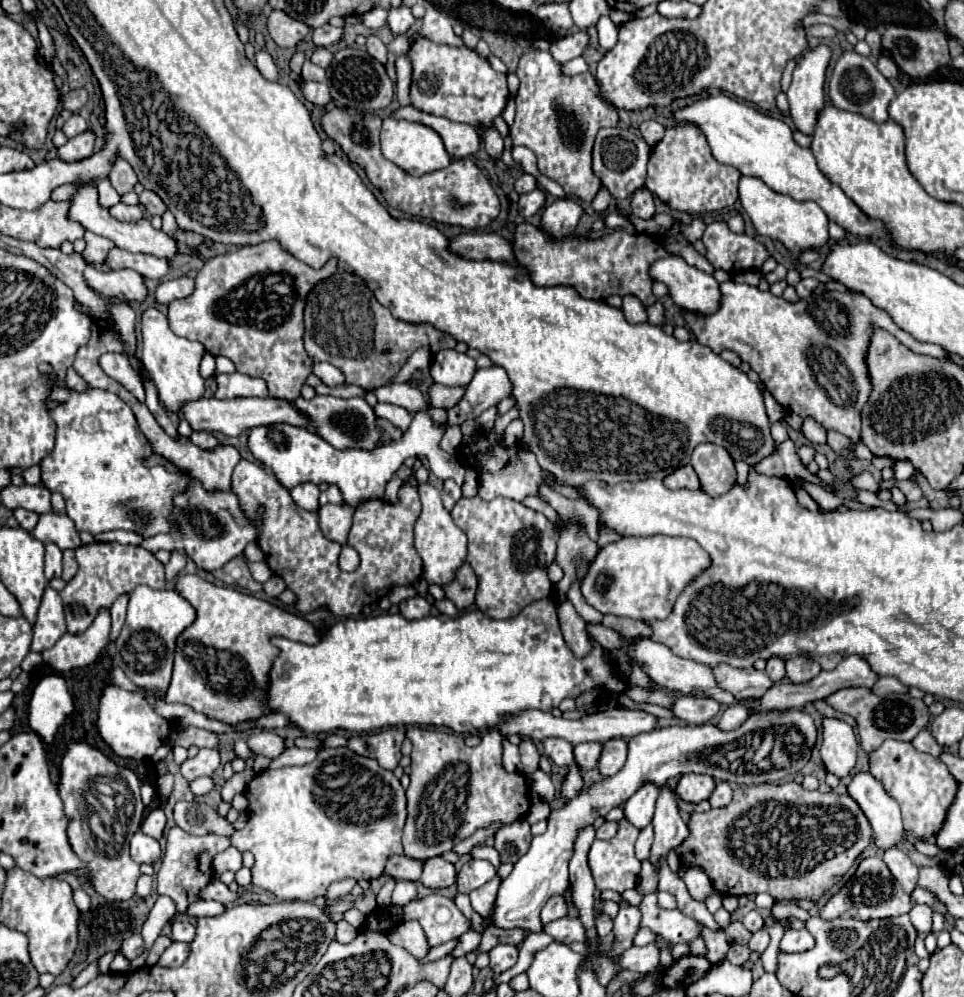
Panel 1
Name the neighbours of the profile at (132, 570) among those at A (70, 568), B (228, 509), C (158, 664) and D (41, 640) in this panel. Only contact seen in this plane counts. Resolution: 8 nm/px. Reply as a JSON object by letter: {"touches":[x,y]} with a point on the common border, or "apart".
{"A":{"touches":[77,565]},"B":{"touches":[146,549]},"C":{"touches":[147,585]},"D":{"touches":[63,610]}}

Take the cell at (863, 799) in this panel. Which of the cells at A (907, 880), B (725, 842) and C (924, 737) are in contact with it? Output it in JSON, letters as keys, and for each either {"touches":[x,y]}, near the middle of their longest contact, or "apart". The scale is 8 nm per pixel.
{"A":{"touches":[889,848]},"B":{"touches":[861,811]},"C":"apart"}

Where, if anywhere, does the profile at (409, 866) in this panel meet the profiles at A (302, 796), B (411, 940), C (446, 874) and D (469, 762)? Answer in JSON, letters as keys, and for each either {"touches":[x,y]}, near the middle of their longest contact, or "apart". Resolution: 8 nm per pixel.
{"A":{"touches":[387,860]},"B":"apart","C":{"touches":[421,870]},"D":{"touches":[413,858]}}

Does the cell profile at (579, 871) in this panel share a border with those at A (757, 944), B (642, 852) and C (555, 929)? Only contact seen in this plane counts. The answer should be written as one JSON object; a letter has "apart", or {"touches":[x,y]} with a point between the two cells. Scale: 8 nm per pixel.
{"A":"apart","B":"apart","C":{"touches":[585,929]}}

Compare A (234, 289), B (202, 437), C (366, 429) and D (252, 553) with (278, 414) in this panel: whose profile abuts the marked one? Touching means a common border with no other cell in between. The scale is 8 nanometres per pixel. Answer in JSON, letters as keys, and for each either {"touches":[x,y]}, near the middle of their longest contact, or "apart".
{"A":{"touches":[282,398]},"B":{"touches":[204,430]},"C":{"touches":[303,413]},"D":"apart"}

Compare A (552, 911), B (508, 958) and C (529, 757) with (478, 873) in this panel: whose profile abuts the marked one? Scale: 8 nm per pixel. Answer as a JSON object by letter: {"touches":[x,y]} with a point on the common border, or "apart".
{"A":"apart","B":"apart","C":"apart"}

